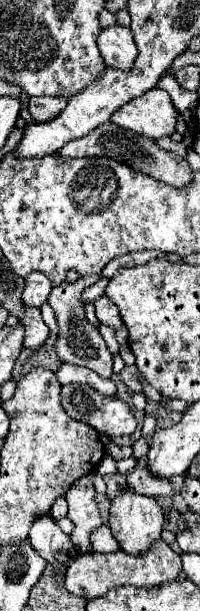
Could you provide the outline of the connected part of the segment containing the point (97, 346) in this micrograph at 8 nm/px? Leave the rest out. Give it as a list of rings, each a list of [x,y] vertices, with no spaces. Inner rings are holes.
[[[85,275],[85,277],[79,277],[77,281],[69,283],[61,283],[59,287],[55,287],[49,295],[49,305],[53,307],[55,311],[55,319],[57,319],[57,325],[59,325],[59,335],[57,335],[57,341],[55,341],[55,351],[57,351],[57,357],[61,361],[67,361],[67,363],[75,363],[75,365],[83,365],[83,367],[89,367],[93,369],[95,373],[99,373],[101,377],[111,377],[111,353],[101,337],[101,333],[97,331],[97,327],[93,327],[87,317],[85,317],[85,303],[81,301],[81,293],[93,285],[95,281],[99,281],[101,277],[99,275]]]

